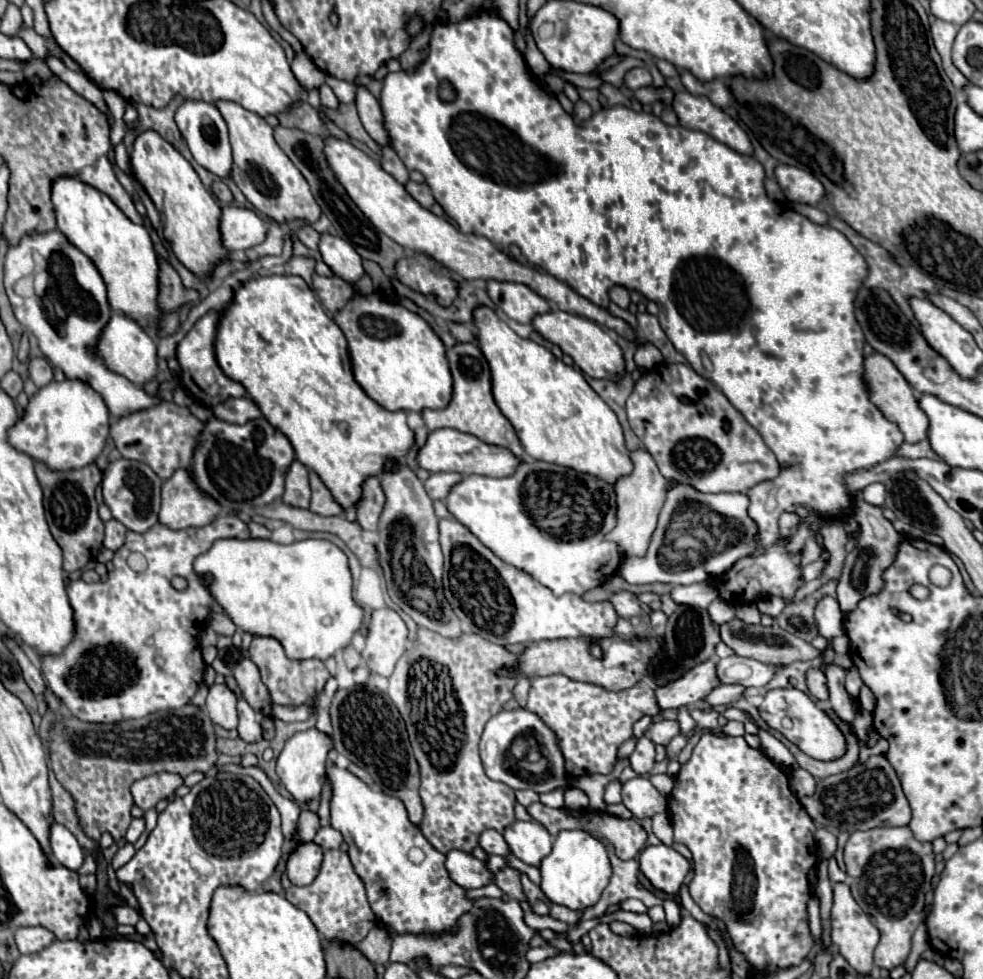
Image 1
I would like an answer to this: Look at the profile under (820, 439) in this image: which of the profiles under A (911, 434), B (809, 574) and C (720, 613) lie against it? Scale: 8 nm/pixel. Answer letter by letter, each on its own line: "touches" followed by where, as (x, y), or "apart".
A: touches (876, 405)
B: touches (801, 576)
C: touches (727, 600)

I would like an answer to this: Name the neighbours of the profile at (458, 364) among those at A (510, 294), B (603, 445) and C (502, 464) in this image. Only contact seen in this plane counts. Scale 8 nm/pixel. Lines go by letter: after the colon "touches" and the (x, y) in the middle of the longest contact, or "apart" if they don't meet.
A: apart
B: touches (496, 401)
C: touches (479, 439)

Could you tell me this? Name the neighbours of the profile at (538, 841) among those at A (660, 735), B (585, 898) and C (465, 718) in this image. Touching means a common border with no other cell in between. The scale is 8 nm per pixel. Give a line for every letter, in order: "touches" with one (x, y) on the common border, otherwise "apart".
A: apart
B: touches (548, 853)
C: touches (508, 826)

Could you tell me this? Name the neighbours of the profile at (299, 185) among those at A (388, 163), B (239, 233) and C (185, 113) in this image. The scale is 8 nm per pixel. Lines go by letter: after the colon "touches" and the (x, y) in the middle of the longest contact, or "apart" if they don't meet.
A: apart
B: touches (256, 211)
C: touches (228, 137)

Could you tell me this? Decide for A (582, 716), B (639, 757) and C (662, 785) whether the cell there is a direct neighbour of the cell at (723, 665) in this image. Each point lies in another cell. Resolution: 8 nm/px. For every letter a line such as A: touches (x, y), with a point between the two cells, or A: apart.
A: apart
B: apart
C: apart

